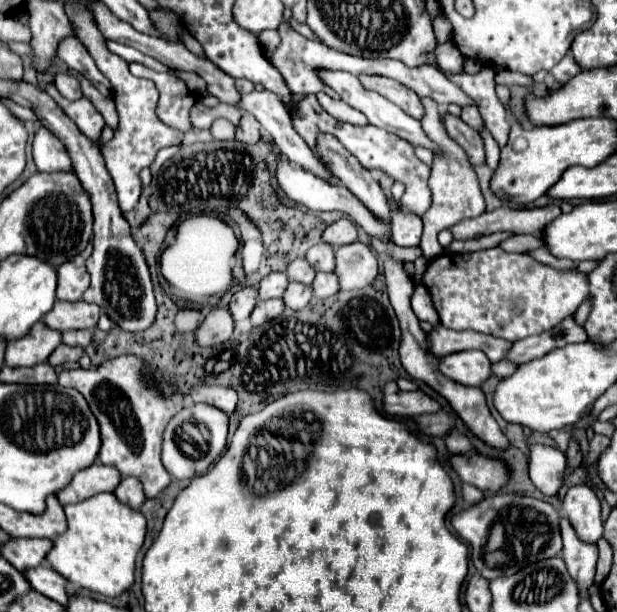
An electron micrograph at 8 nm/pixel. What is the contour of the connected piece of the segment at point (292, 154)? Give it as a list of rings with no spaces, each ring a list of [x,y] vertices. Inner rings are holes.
[[[253,91],[253,93],[249,93],[249,95],[241,95],[237,107],[239,107],[241,111],[247,111],[247,113],[251,113],[251,115],[257,117],[257,121],[263,125],[263,131],[275,141],[277,149],[281,149],[281,153],[285,153],[285,157],[287,157],[291,163],[295,163],[295,165],[299,165],[299,167],[303,167],[303,169],[315,173],[315,175],[321,177],[321,179],[331,179],[331,173],[327,173],[325,165],[321,165],[321,161],[317,161],[317,157],[315,157],[313,151],[309,149],[309,145],[307,145],[307,143],[299,137],[299,133],[293,129],[291,115],[289,115],[287,109],[281,105],[281,99],[279,99],[277,95],[271,95],[271,93],[267,93],[267,91]]]

